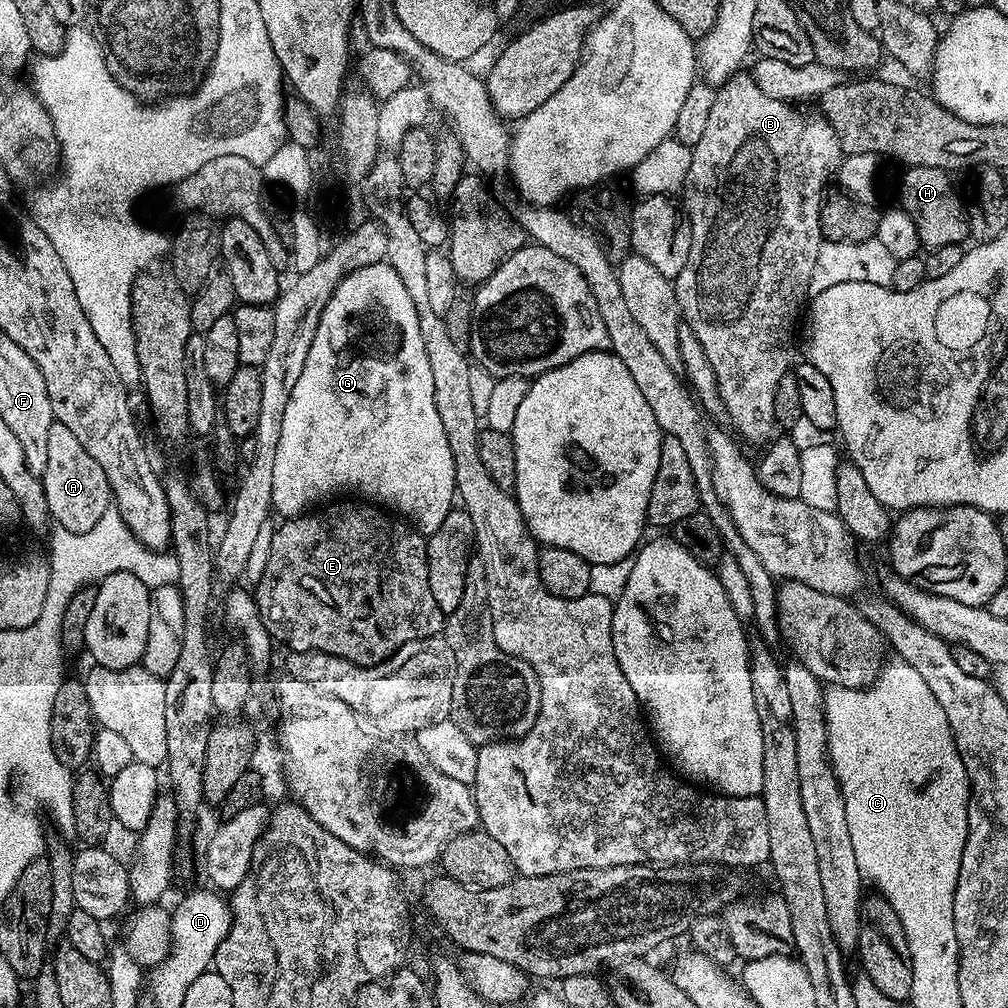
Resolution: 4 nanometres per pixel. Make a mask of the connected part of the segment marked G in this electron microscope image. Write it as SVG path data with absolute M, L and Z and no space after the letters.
M387 262L353 268L352 272L340 280L329 301L322 310L317 332L313 336L302 374L290 392L285 414L278 425L280 433L274 436L276 453L274 454L274 482L272 483L271 507L281 512L281 517L291 518L301 515L313 507L315 500L323 496L332 496L335 492L353 492L353 497L364 502L383 506L393 513L406 518L417 532L425 537L432 536L438 526L442 526L448 511L454 507L456 495L456 479L454 478L454 458L450 454L450 442L446 442L446 430L442 430L442 418L438 418L438 406L434 406L434 377L430 371L430 358L426 358L426 346L422 346L422 330L418 330L418 314L414 310L414 302L410 302L410 294L406 294L406 286L402 286L402 278L394 274Z

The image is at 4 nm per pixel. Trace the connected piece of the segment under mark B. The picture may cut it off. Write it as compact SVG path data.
M740 70L735 74L729 75L727 78L729 80L726 81L724 85L719 85L719 87L716 88L714 106L710 110L710 119L708 119L706 130L702 133L702 138L698 138L698 142L691 145L692 161L690 162L690 170L686 174L686 182L682 189L682 197L684 196L684 200L682 199L682 208L688 217L688 225L692 231L690 234L690 254L686 258L686 266L682 266L680 273L674 277L674 283L676 285L676 297L678 298L678 306L680 307L680 315L686 323L686 326L691 329L694 336L698 338L698 342L702 342L702 350L706 350L706 358L710 358L710 366L714 368L714 374L716 375L716 381L718 382L718 390L720 391L720 402L723 415L728 415L729 422L740 431L740 434L744 439L749 440L752 444L761 444L761 446L764 446L773 439L774 432L772 432L772 428L775 429L777 427L777 422L774 418L774 390L778 390L778 382L782 379L782 374L789 372L790 365L793 363L792 335L796 332L795 324L796 319L800 316L800 307L802 307L803 304L805 307L806 301L809 299L810 293L808 287L810 286L812 275L814 274L814 262L818 262L818 250L822 243L822 237L820 235L820 206L822 197L826 192L824 187L827 186L828 179L830 179L831 176L833 179L833 177L837 175L842 159L842 149L840 147L838 134L834 134L834 126L830 126L830 122L824 119L823 115L815 114L816 116L807 116L806 113L799 112L799 110L796 109L798 107L795 103L786 100L776 100L774 97L767 96L756 84L754 76L747 71Z

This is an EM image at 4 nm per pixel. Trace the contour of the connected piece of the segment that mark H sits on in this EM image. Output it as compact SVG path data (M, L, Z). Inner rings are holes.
M908 166L900 176L899 207L913 220L921 245L931 250L938 246L964 244L970 236L970 212L960 201L947 171L930 166Z

